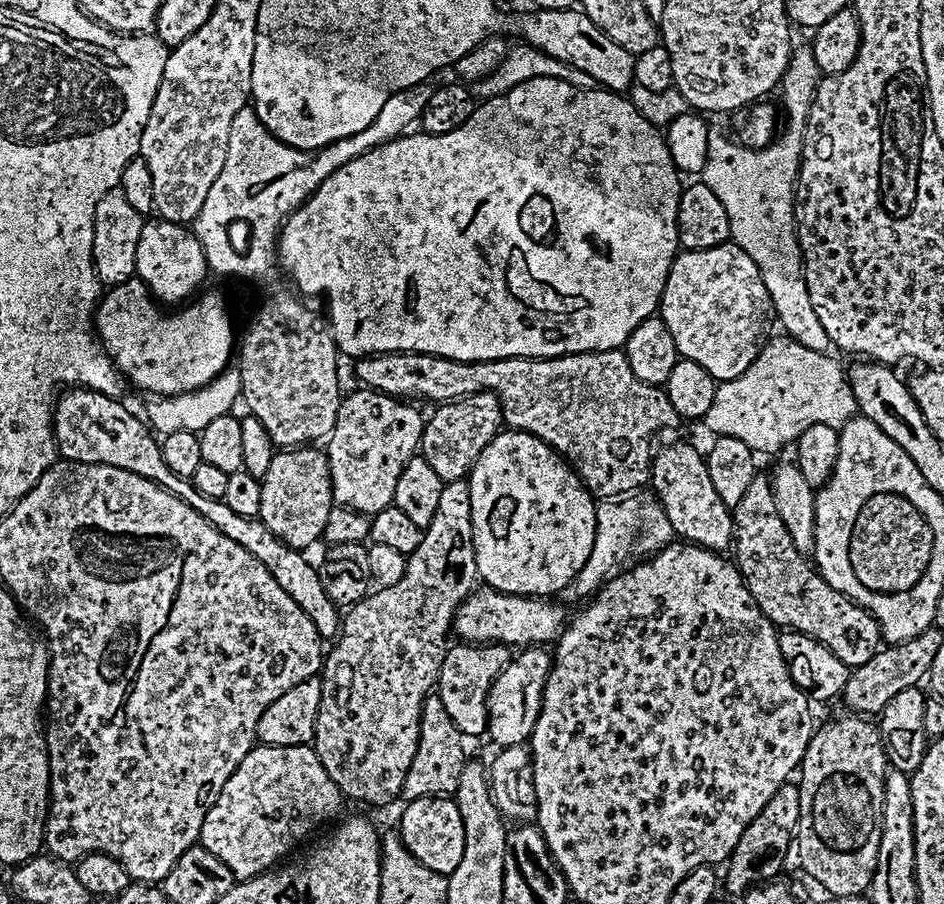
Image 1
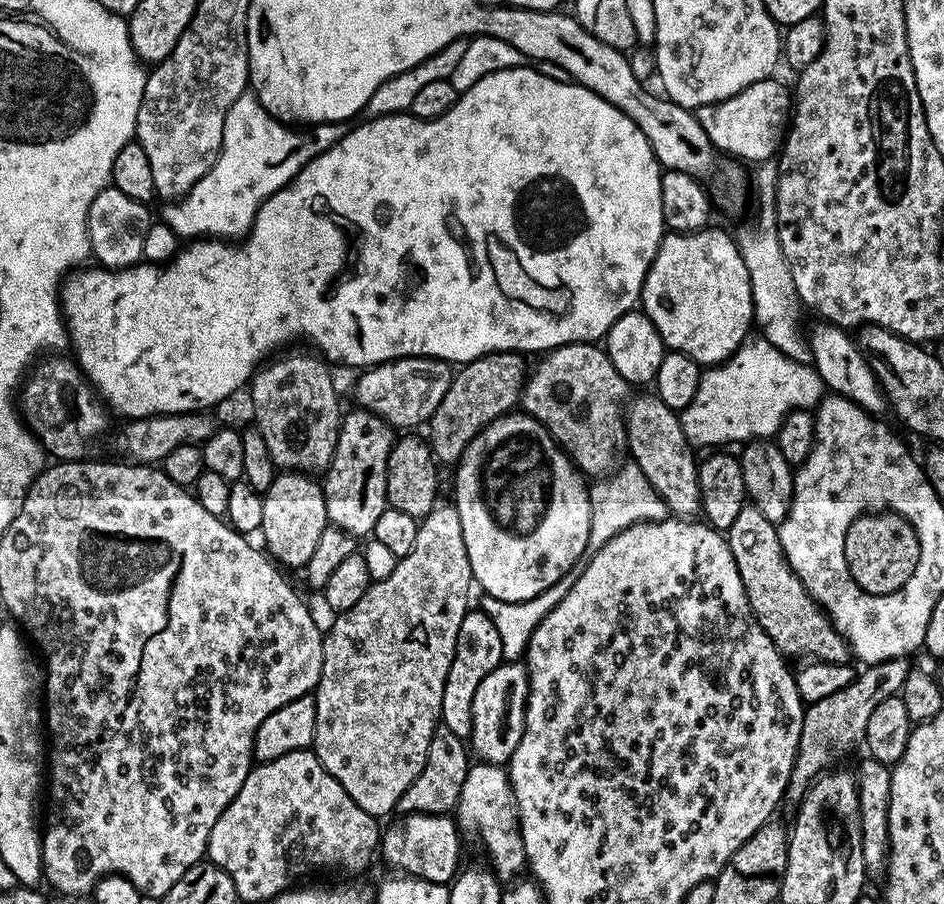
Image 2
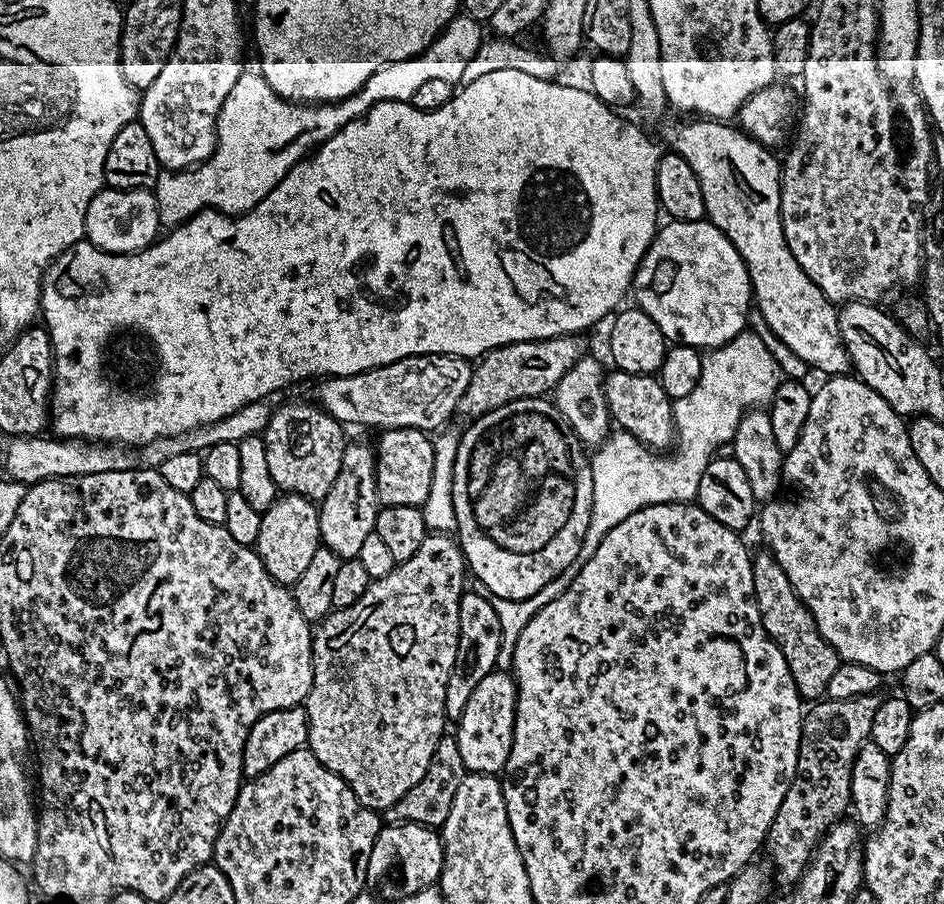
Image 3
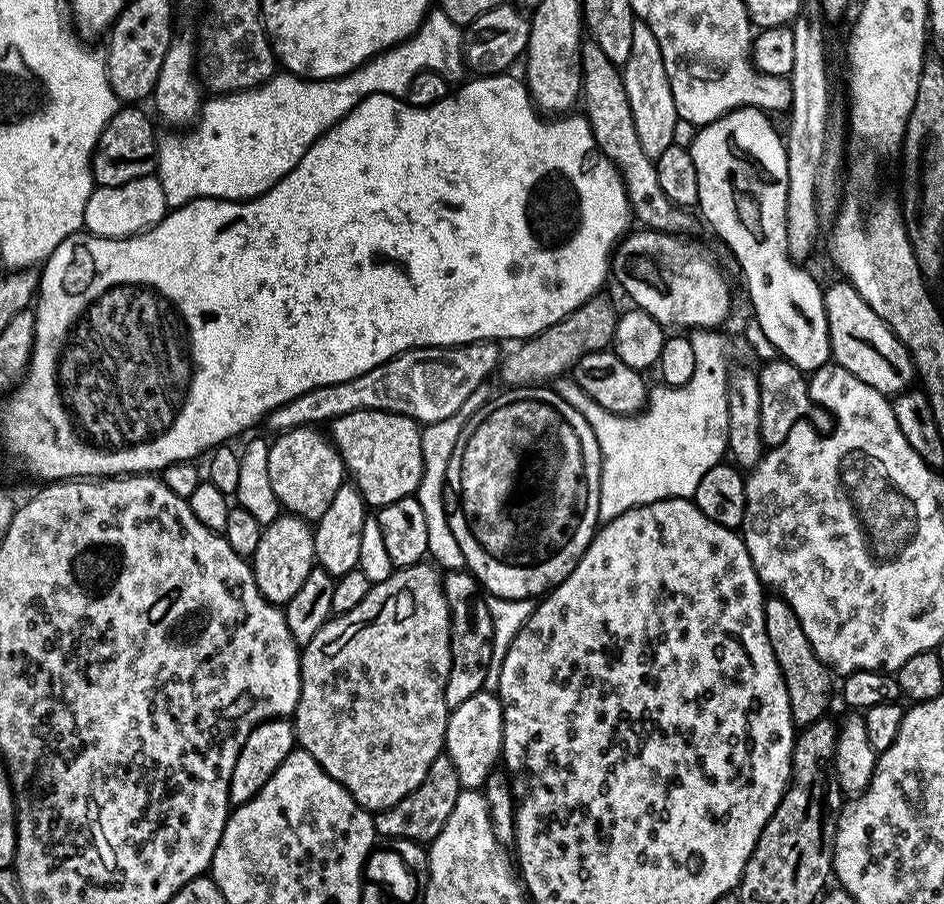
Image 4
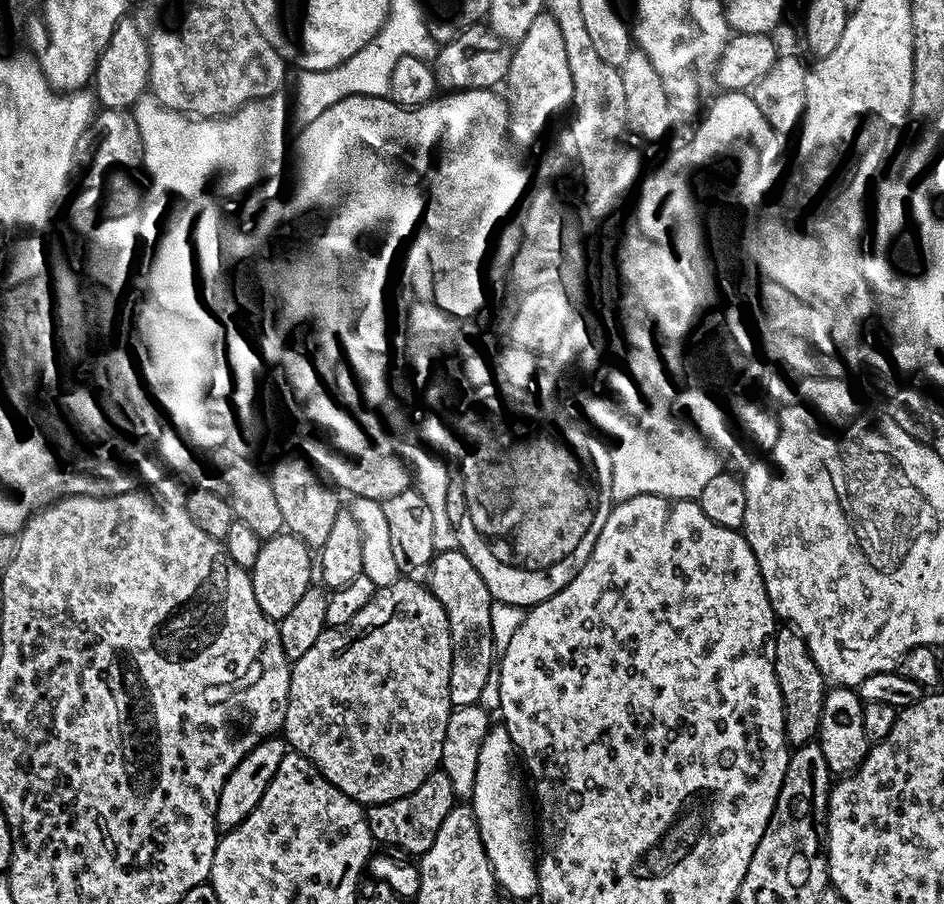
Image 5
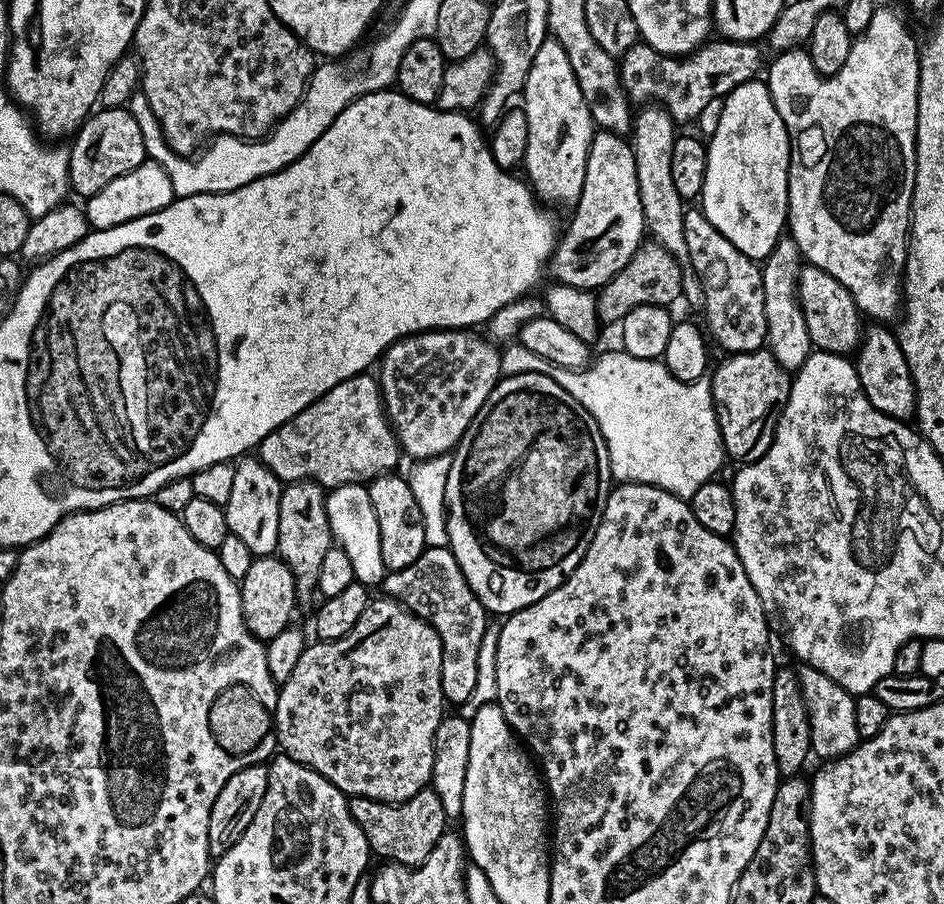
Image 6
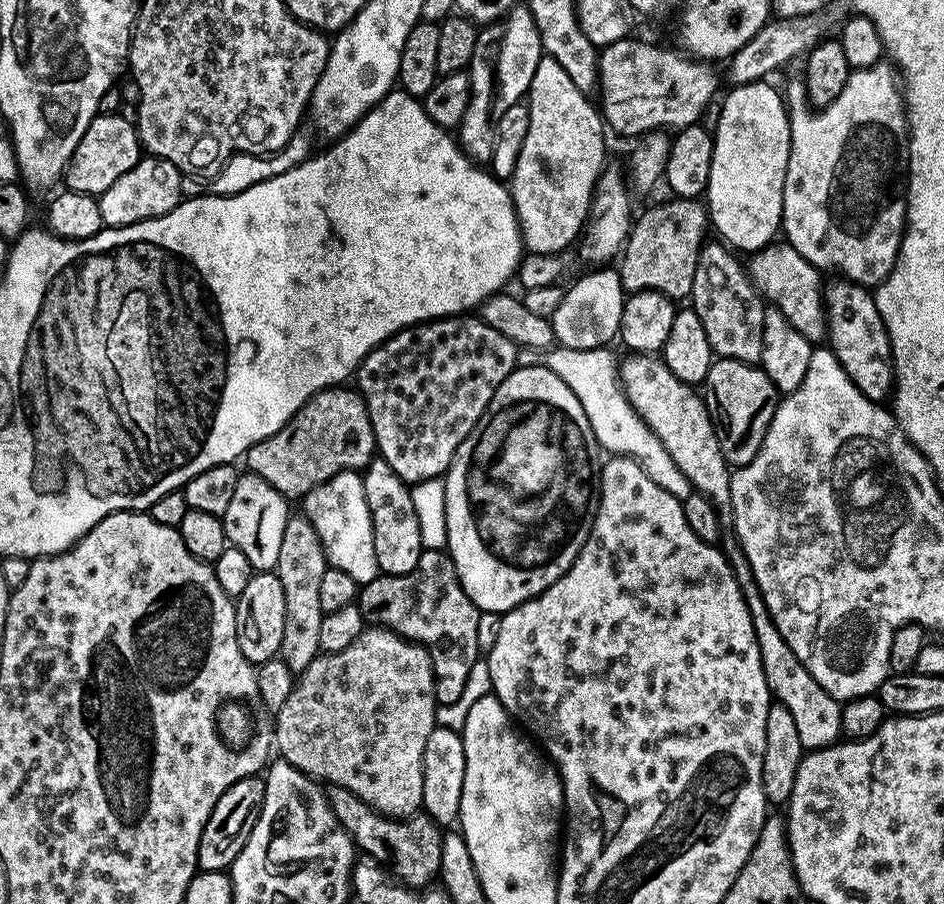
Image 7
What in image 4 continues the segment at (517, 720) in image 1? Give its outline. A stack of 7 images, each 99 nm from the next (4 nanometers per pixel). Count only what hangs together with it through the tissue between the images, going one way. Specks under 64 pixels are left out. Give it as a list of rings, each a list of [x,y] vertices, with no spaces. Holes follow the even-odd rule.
[[[480,691],[462,706],[448,713],[448,725],[444,735],[444,752],[454,762],[458,770],[458,782],[461,789],[480,790],[488,782],[488,777],[497,771],[504,750],[504,707],[495,692]]]

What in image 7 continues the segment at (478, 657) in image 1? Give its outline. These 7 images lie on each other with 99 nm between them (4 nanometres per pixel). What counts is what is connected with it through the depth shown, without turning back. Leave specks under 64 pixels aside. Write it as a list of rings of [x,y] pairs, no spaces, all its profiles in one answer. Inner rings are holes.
[[[421,551],[418,566],[414,566],[410,574],[377,575],[359,589],[358,603],[369,625],[389,628],[404,639],[427,648],[436,679],[437,705],[455,703],[461,698],[471,667],[481,655],[482,613],[466,594],[447,551]]]

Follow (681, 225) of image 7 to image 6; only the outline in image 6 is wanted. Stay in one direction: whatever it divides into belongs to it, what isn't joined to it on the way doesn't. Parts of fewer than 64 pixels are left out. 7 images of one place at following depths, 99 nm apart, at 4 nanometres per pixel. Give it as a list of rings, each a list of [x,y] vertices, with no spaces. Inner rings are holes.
[[[644,242],[634,254],[634,258],[630,258],[628,267],[623,268],[613,280],[609,280],[599,289],[596,296],[596,314],[603,323],[605,320],[606,323],[615,325],[638,306],[672,306],[676,299],[681,299],[683,290],[681,264],[661,244]]]

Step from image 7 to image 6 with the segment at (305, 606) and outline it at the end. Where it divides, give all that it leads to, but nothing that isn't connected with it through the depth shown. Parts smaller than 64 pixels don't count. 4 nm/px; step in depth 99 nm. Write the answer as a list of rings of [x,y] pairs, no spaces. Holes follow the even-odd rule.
[[[293,480],[285,483],[280,489],[280,501],[278,502],[278,542],[276,552],[281,560],[290,566],[290,574],[294,574],[296,583],[297,601],[304,602],[314,596],[314,590],[318,589],[318,573],[322,570],[322,561],[326,558],[326,550],[334,546],[332,531],[330,530],[330,518],[326,514],[326,492],[313,480]]]

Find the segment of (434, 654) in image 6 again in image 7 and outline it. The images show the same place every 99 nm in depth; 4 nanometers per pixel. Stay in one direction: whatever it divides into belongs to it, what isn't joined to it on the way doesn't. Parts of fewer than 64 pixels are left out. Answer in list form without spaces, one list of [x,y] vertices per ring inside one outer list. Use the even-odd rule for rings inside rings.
[[[368,626],[346,650],[326,652],[314,658],[306,670],[299,673],[294,687],[290,690],[290,698],[282,702],[282,706],[274,714],[274,748],[286,762],[290,762],[300,772],[305,772],[317,782],[327,782],[346,786],[358,798],[365,800],[375,812],[381,812],[383,816],[415,816],[422,808],[422,750],[426,750],[426,738],[430,738],[430,730],[438,725],[435,718],[436,702],[436,679],[432,673],[432,659],[427,648],[422,644],[415,644],[413,640],[406,640],[397,632],[391,632],[389,628]]]

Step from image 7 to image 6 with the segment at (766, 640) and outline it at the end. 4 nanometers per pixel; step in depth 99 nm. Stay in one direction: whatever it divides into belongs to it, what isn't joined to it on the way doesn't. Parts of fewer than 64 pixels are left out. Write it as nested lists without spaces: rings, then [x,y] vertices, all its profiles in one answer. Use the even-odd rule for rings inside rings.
[[[801,663],[799,667],[795,669],[795,674],[800,683],[808,715],[810,742],[812,743],[811,755],[813,757],[821,756],[819,759],[824,762],[845,756],[850,750],[854,750],[861,741],[854,719],[856,697],[842,686],[838,686],[838,682],[834,682],[834,678],[822,674],[822,670],[811,668],[806,663]]]

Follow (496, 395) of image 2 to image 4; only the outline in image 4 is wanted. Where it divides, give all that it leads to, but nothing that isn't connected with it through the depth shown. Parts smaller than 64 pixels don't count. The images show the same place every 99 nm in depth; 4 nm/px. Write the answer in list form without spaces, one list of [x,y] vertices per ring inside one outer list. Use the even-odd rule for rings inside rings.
[[[593,294],[585,299],[578,310],[574,310],[564,320],[545,328],[537,336],[517,343],[512,353],[505,355],[498,365],[498,376],[505,380],[508,388],[525,386],[544,386],[555,382],[565,374],[571,373],[578,361],[586,354],[605,351],[612,344],[616,333],[618,308],[600,294]]]

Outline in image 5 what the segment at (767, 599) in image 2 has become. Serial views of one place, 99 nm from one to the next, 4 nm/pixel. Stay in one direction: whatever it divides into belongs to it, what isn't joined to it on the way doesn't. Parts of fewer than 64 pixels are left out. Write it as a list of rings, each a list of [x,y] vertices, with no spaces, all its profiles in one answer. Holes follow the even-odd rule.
[[[781,627],[774,637],[774,643],[776,649],[772,661],[774,674],[778,678],[778,690],[784,703],[784,737],[792,746],[813,743],[820,730],[826,678],[818,670],[814,658],[808,652],[806,642],[797,634],[795,628]]]

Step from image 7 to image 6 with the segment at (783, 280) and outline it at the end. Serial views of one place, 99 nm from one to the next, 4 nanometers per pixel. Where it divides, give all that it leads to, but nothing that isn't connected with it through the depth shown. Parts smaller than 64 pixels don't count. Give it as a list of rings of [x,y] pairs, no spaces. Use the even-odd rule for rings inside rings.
[[[805,263],[796,277],[796,296],[806,318],[806,330],[810,330],[813,349],[822,352],[855,353],[862,335],[862,313],[854,298],[838,278],[826,274],[818,266]]]

